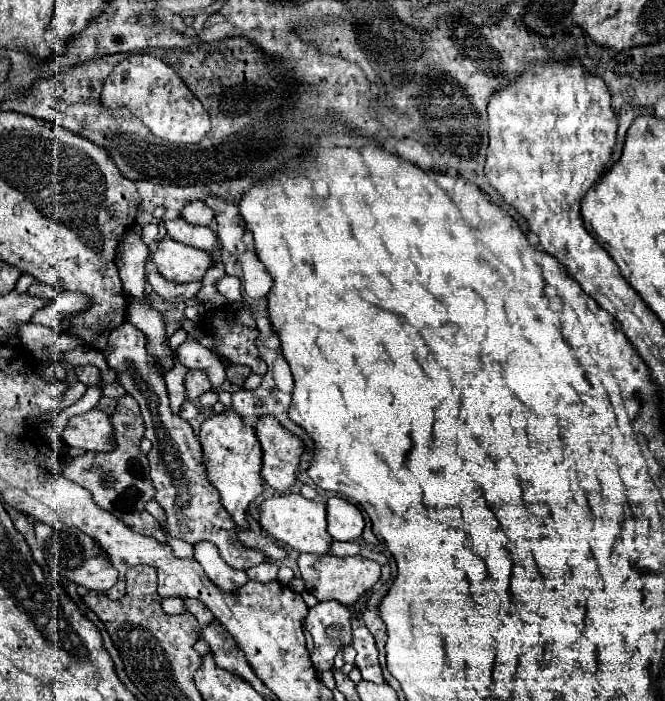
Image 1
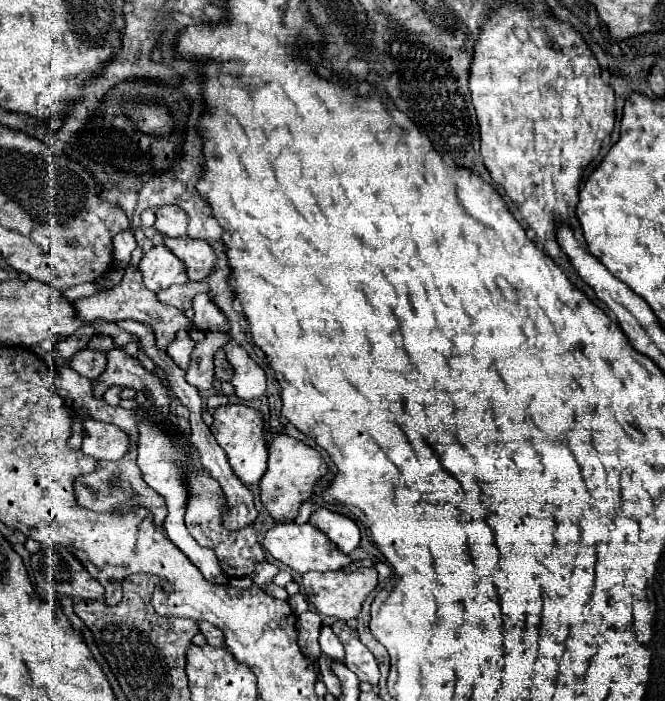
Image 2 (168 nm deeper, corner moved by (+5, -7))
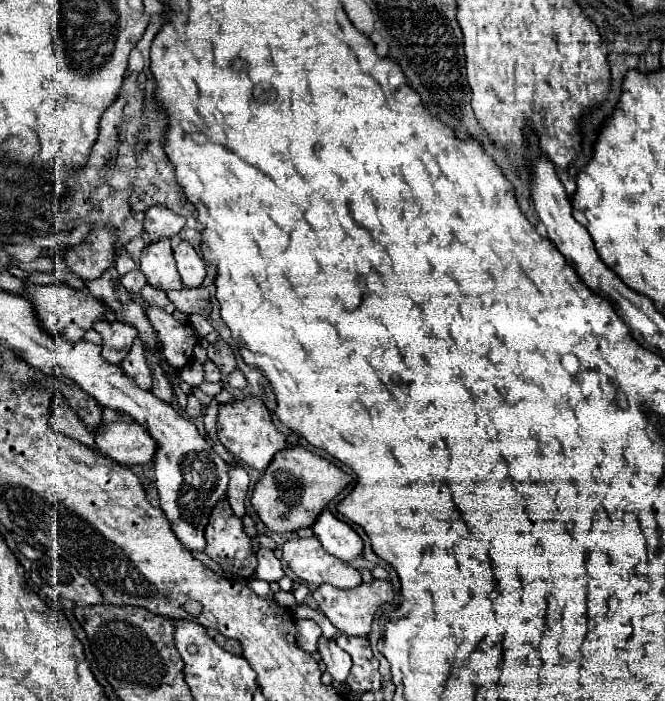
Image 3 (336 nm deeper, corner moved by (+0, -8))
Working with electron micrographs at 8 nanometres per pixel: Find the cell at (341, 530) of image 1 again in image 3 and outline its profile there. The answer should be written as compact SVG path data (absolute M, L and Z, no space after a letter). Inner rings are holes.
M327 509L313 523L313 533L321 541L323 549L337 559L353 561L363 551L363 541L359 533Z

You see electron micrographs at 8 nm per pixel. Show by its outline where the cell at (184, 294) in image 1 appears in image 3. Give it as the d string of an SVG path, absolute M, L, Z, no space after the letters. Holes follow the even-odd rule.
M183 287L179 291L167 291L167 297L175 305L175 309L185 315L191 315L191 313L209 315L209 311L211 311L209 291L205 287L197 287L197 289Z

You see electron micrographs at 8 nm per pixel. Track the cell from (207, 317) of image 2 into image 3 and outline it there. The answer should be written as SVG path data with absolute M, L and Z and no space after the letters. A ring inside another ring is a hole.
M201 313L189 315L189 325L195 329L195 333L197 333L199 337L205 337L205 335L209 335L209 333L215 331L215 327L209 323L209 319L207 319L205 315L201 315Z

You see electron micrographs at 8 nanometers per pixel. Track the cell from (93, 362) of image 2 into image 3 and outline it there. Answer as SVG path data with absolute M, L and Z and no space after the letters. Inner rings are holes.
M97 321L93 325L93 329L103 337L103 345L101 345L103 359L107 363L115 363L115 365L119 365L123 361L123 357L131 349L133 339L137 337L137 329L133 329L131 325L125 325L121 321L115 321L115 323Z

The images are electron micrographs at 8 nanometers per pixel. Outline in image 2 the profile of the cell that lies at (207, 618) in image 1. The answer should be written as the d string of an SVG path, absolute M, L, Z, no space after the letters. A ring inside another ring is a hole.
M198 622L198 626L200 626L200 632L204 634L204 638L210 646L218 646L218 648L224 646L224 634L220 628L216 628L210 622Z

